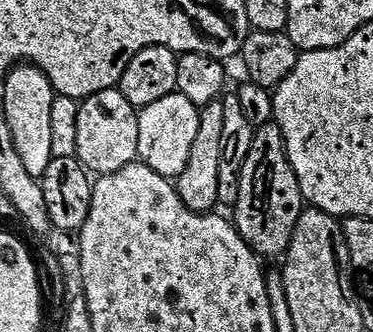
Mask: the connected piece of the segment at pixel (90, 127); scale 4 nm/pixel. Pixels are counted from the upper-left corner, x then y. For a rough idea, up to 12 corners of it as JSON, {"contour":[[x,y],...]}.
{"contour":[[122,88],[86,98],[78,158],[92,174],[136,164],[141,113]]}

